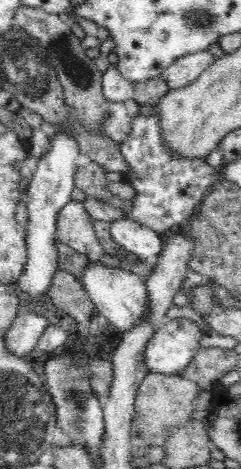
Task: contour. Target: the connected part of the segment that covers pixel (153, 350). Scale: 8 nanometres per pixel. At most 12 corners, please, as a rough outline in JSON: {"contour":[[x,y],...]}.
{"contour":[[192,319],[164,321],[150,337],[150,373],[178,375],[202,351]]}

